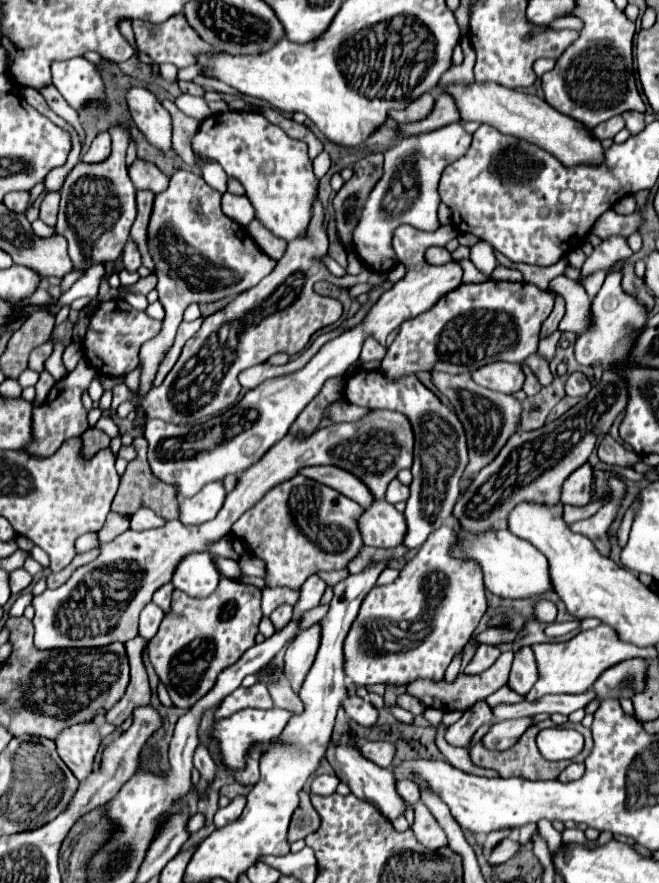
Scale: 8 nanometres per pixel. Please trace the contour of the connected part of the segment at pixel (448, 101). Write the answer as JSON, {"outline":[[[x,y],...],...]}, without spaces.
{"outline":[[[442,92],[442,94],[438,94],[436,106],[428,118],[424,118],[416,124],[400,124],[400,132],[408,134],[408,136],[422,134],[422,132],[430,132],[430,130],[436,130],[436,128],[442,128],[442,126],[448,126],[454,122],[462,122],[456,100],[450,94]]]}

